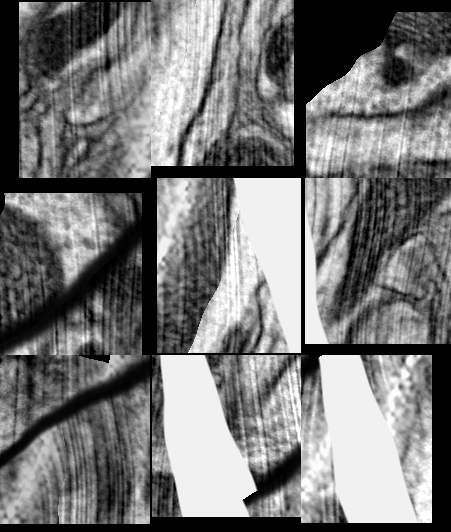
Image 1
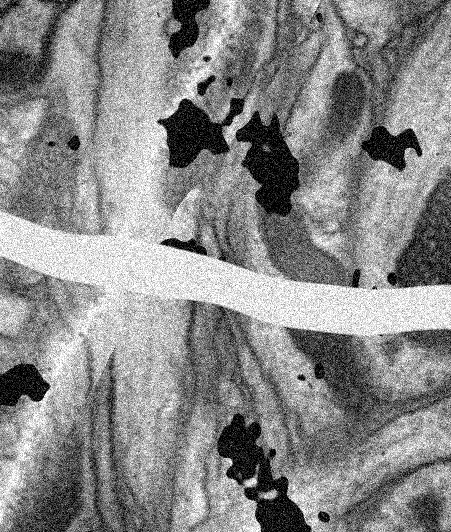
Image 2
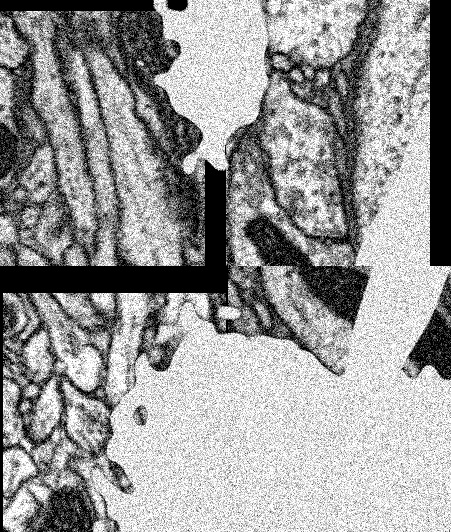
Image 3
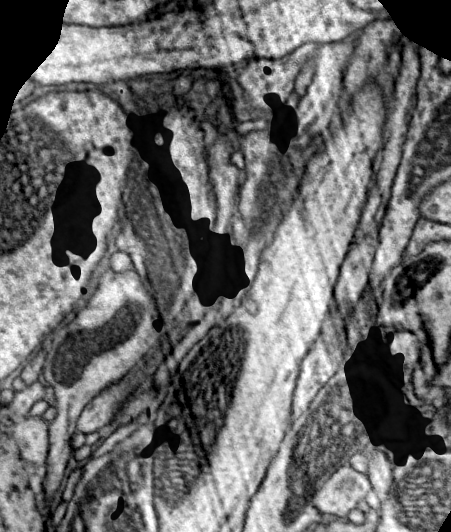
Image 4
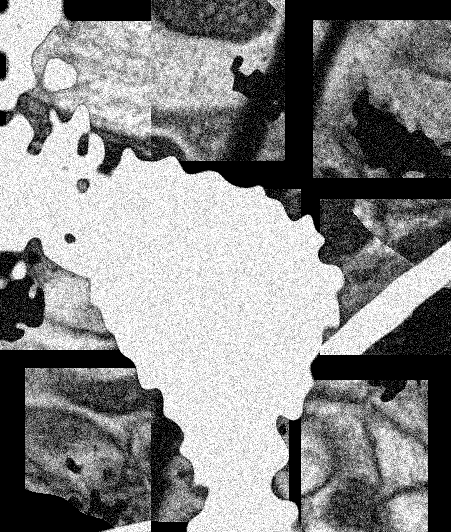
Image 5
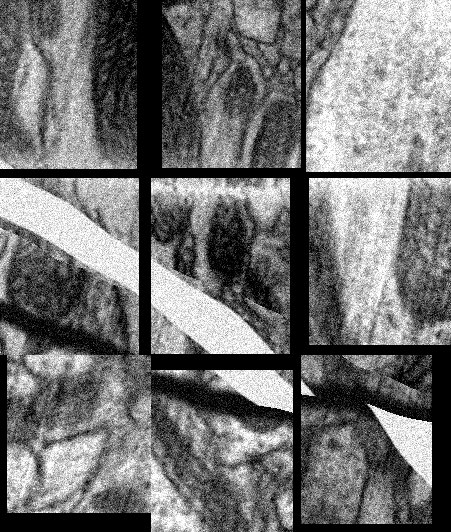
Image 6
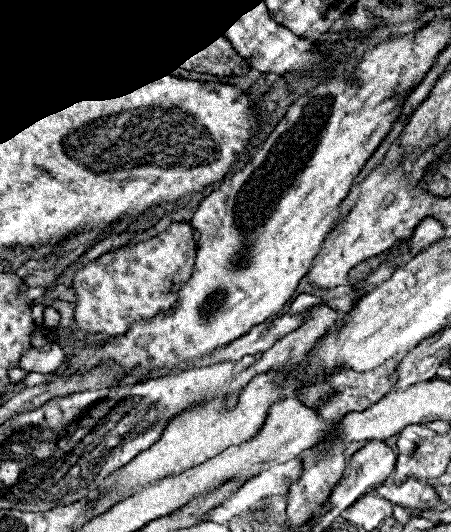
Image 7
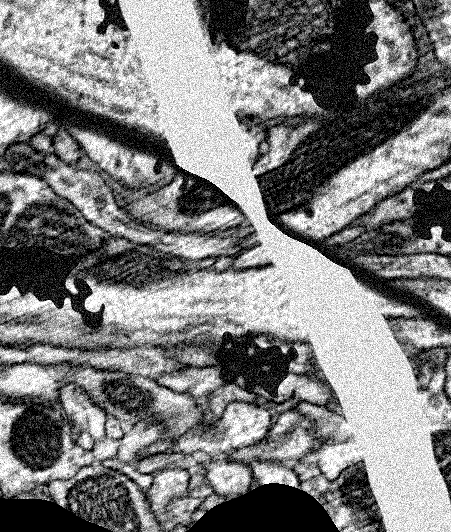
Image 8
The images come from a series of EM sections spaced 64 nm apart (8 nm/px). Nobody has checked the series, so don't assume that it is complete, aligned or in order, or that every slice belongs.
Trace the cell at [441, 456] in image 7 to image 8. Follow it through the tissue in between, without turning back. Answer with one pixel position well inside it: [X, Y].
[292, 437]

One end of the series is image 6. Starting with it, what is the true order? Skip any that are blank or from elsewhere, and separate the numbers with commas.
6, 5, 1, 4, 2, 8, 3, 7

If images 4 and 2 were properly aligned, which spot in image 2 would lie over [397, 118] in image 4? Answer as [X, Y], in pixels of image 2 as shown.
[109, 482]

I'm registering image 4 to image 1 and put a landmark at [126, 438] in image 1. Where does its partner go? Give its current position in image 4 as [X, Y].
[398, 137]

